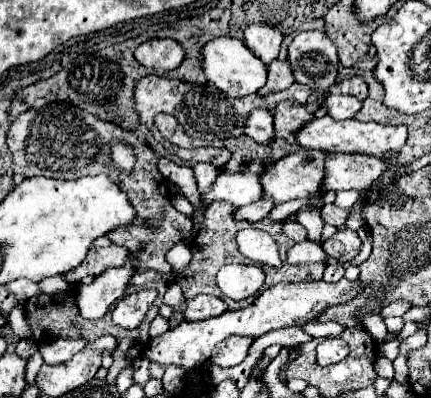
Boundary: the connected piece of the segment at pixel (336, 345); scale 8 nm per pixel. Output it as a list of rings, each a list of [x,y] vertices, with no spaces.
[[[328,338],[318,344],[318,364],[336,364],[348,354],[348,346],[342,338]]]

